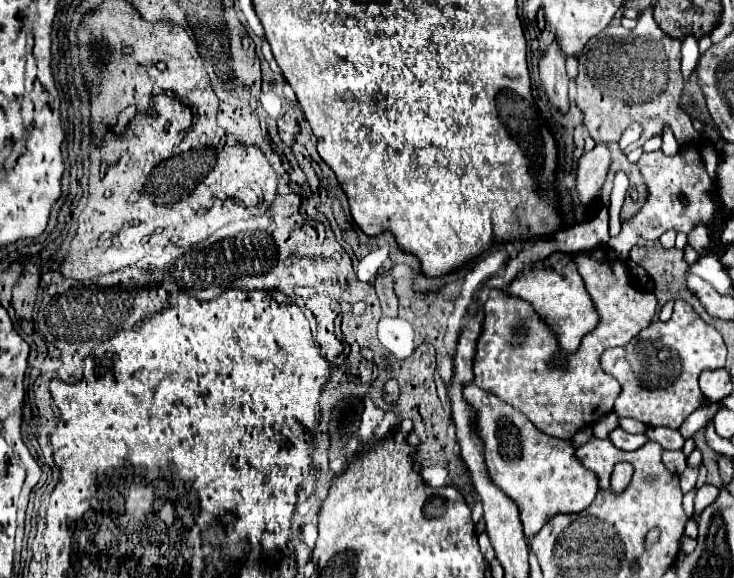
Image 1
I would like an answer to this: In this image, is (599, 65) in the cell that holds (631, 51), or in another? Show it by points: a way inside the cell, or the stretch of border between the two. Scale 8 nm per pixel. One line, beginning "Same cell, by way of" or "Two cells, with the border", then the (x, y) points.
Same cell, by way of (619, 51)

